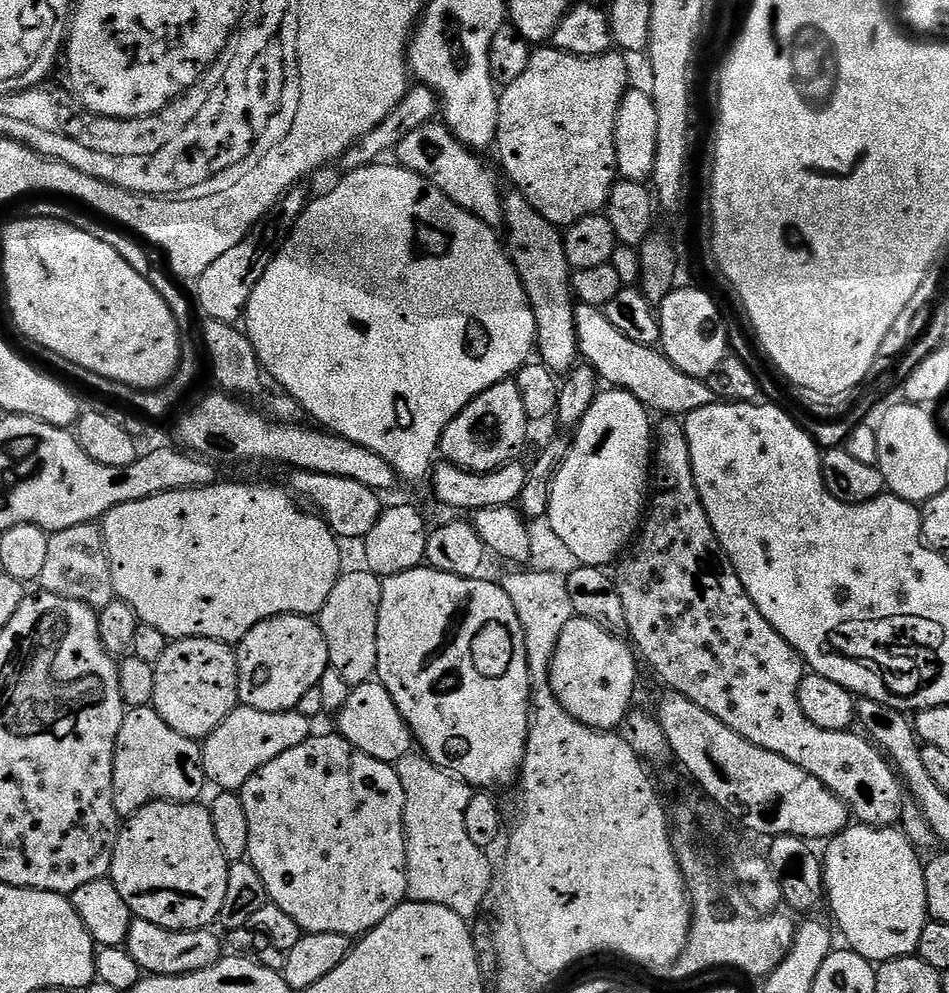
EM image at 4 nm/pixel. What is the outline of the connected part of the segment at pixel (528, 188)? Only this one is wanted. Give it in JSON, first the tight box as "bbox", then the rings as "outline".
{"bbox":[494,46,630,226],"outline":[[[540,46],[535,49],[530,58],[530,62],[526,62],[526,71],[514,78],[514,82],[503,85],[502,91],[499,93],[500,105],[498,106],[498,130],[496,131],[496,142],[494,152],[500,155],[499,167],[504,167],[503,175],[512,179],[511,187],[515,191],[522,193],[530,202],[530,206],[534,206],[534,210],[538,210],[538,214],[542,214],[542,218],[546,218],[551,224],[557,226],[567,226],[578,222],[587,216],[595,216],[603,213],[608,207],[608,199],[610,198],[610,190],[615,186],[618,179],[616,170],[616,119],[618,118],[618,106],[622,106],[622,98],[630,90],[628,84],[628,64],[624,60],[625,57],[619,51],[609,50],[603,52],[601,56],[571,56],[569,52],[562,52],[555,46]]]}

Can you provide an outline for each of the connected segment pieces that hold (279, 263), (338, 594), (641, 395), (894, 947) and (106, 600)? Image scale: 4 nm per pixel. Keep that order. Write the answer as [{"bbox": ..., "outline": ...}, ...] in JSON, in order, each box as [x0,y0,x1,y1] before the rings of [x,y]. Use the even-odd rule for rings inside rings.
[{"bbox":[242,162,536,481],"outline":[[[377,162],[369,164],[366,168],[359,168],[353,172],[341,175],[341,180],[338,181],[325,196],[320,196],[317,200],[316,197],[309,199],[308,204],[304,208],[304,213],[298,218],[298,222],[294,226],[294,230],[289,232],[287,242],[280,247],[280,253],[272,259],[270,266],[266,266],[266,274],[262,274],[258,286],[254,286],[254,294],[250,294],[250,302],[246,306],[246,310],[242,317],[242,328],[243,331],[248,333],[250,342],[256,351],[256,357],[260,360],[261,369],[263,369],[269,377],[272,375],[273,378],[284,387],[281,389],[283,389],[287,395],[296,399],[300,404],[301,413],[303,413],[305,417],[313,416],[313,418],[317,420],[315,423],[319,425],[321,429],[331,432],[333,436],[341,436],[350,442],[354,442],[358,446],[366,446],[366,450],[374,450],[374,454],[378,454],[382,458],[386,458],[386,462],[390,462],[390,466],[396,471],[397,477],[399,477],[401,481],[420,480],[423,476],[425,479],[425,477],[431,473],[434,467],[434,461],[438,456],[442,434],[446,430],[446,426],[450,426],[450,422],[458,413],[474,398],[478,398],[478,394],[482,394],[482,390],[490,390],[490,386],[515,377],[516,373],[520,371],[520,367],[533,359],[534,353],[536,352],[536,319],[534,318],[534,310],[526,298],[526,290],[522,286],[522,282],[514,270],[512,260],[507,254],[505,245],[502,243],[497,229],[482,223],[476,216],[471,216],[469,212],[462,210],[454,202],[450,202],[450,198],[446,198],[446,194],[442,194],[442,190],[438,190],[418,174],[414,174],[410,170],[401,168],[392,162],[389,162],[389,164],[384,163],[385,162]]]},{"bbox":[318,570,382,686],"outline":[[[367,570],[345,571],[330,590],[326,606],[318,613],[322,638],[326,638],[328,667],[338,670],[342,682],[350,686],[369,683],[378,666],[378,610],[382,606],[381,577]]]},{"bbox":[574,303,718,418],"outline":[[[577,303],[574,326],[583,363],[589,364],[605,385],[634,394],[645,408],[657,408],[668,418],[683,418],[694,410],[702,410],[702,406],[717,403],[718,397],[705,381],[682,374],[682,370],[666,359],[659,347],[626,338],[622,330],[610,323],[602,308]]]},{"bbox":[822,823,930,962],"outline":[[[857,823],[855,826],[849,826],[845,828],[844,831],[839,832],[837,836],[831,837],[831,839],[827,841],[826,847],[828,847],[828,849],[826,849],[825,852],[822,852],[822,863],[824,865],[824,890],[826,893],[826,904],[827,904],[827,907],[829,906],[832,907],[832,916],[834,919],[836,919],[836,924],[837,924],[837,925],[835,924],[835,927],[838,929],[838,932],[839,932],[838,927],[840,927],[840,932],[842,935],[844,935],[845,942],[848,943],[845,945],[847,945],[847,947],[851,949],[851,951],[856,952],[859,956],[861,956],[862,958],[866,958],[870,962],[883,962],[886,960],[897,960],[898,957],[900,956],[913,955],[913,953],[916,952],[916,947],[918,946],[918,942],[922,938],[922,930],[924,929],[924,927],[926,927],[926,925],[928,925],[928,921],[930,917],[928,914],[928,903],[926,902],[926,882],[924,881],[924,864],[922,863],[922,859],[920,860],[919,854],[921,853],[917,851],[912,841],[908,839],[908,837],[905,835],[903,831],[897,830],[895,827],[870,828],[866,824]]]},{"bbox":[39,525,116,610],"outline":[[[101,525],[70,526],[70,530],[51,533],[48,541],[50,546],[46,550],[46,563],[42,566],[39,587],[50,594],[77,600],[97,610],[110,606],[110,602],[116,599],[116,591]]]}]

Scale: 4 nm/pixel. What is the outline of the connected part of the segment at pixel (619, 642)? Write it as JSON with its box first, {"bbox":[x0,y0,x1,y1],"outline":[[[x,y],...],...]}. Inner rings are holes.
{"bbox":[548,615,638,732],"outline":[[[573,615],[572,620],[566,622],[566,627],[558,638],[558,646],[548,668],[548,685],[552,687],[554,698],[562,706],[562,710],[570,714],[570,718],[591,728],[597,728],[600,732],[611,732],[619,729],[626,714],[633,707],[632,695],[636,692],[636,660],[638,664],[637,653],[627,639],[617,638],[612,633],[602,630],[602,626],[598,626],[592,620],[584,620]]]}

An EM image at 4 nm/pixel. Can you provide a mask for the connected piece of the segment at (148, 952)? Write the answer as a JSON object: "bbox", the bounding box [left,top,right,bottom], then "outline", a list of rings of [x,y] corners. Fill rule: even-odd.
{"bbox":[126,919,222,976],"outline":[[[133,919],[126,945],[130,958],[138,962],[141,973],[150,976],[181,976],[194,974],[198,970],[206,970],[214,966],[222,958],[222,940],[208,928],[171,932],[162,926],[154,926],[154,922]]]}

